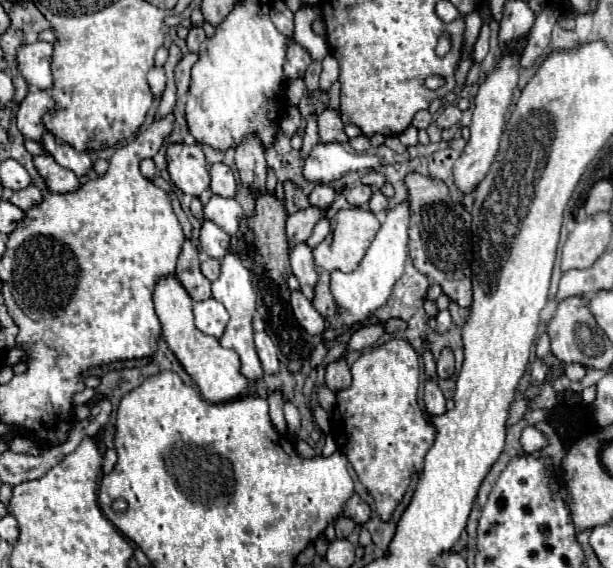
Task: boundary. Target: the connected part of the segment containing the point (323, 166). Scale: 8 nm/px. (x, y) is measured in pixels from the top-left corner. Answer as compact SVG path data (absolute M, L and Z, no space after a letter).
M318 144L310 152L310 156L304 162L304 178L314 184L330 184L338 178L342 178L348 172L358 170L370 170L380 166L378 156L370 154L352 154L342 148L342 144Z

